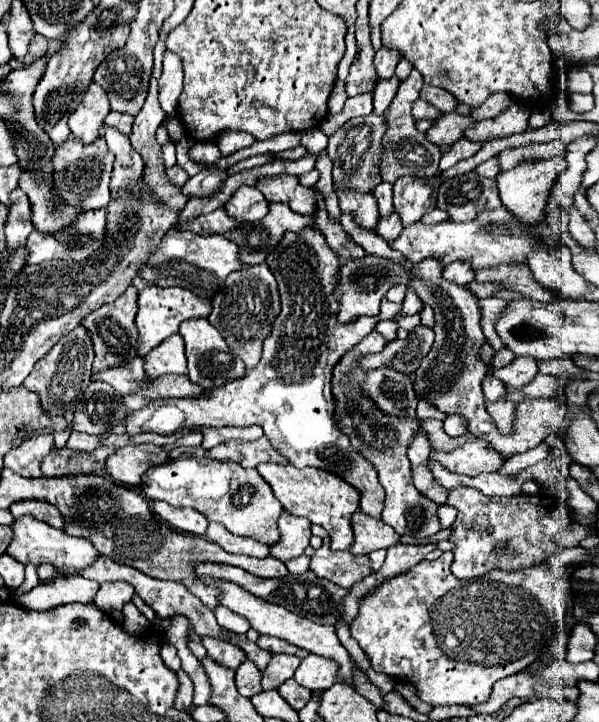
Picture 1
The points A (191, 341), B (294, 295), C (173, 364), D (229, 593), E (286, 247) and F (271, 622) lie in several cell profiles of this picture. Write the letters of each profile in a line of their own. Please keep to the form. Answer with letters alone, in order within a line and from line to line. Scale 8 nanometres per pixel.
A
B E
C
D F

